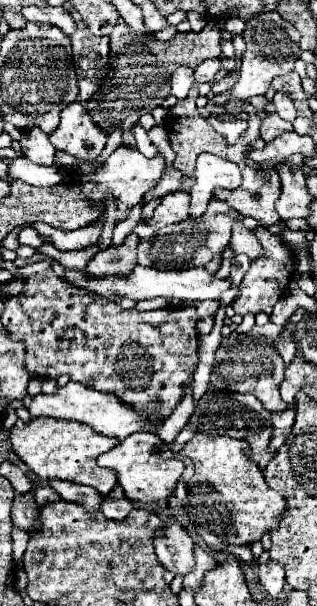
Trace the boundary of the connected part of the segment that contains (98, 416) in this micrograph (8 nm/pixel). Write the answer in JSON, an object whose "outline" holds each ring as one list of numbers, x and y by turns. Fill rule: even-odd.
{"outline":[[68,382,64,388,58,388,56,394,52,394,52,396,40,392,38,396,32,398,28,412,30,412,30,418,52,416,58,420,84,422,84,424,92,426,96,432,110,436,110,438,118,438,118,440,124,440,132,432,140,432,140,430,156,432,158,430,158,416,154,416,150,420,142,420,142,416,138,416,132,408,128,408,126,404,120,404,120,400,116,400,116,396,96,392,96,390,86,388,84,384,78,384,78,382]]}

